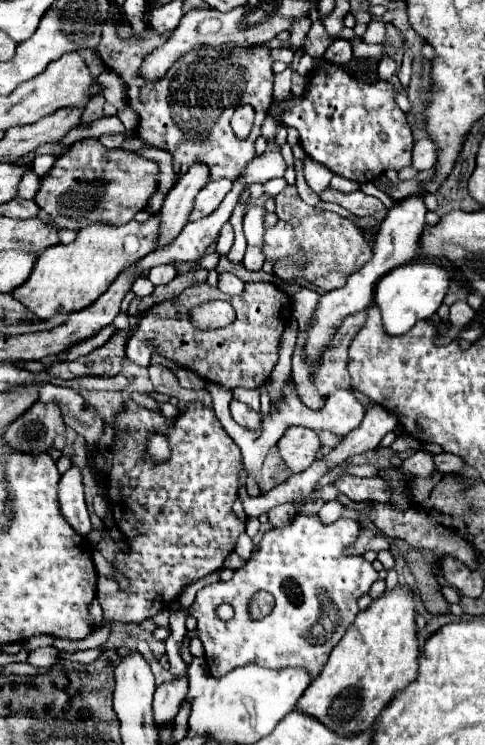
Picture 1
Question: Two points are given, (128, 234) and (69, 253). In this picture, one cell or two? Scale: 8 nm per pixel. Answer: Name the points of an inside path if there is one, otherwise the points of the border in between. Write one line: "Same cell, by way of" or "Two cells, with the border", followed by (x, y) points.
Same cell, by way of (99, 243)

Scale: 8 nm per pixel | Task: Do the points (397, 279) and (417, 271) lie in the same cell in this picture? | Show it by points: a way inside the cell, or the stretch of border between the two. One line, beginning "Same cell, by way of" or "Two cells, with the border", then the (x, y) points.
Same cell, by way of (407, 279)

